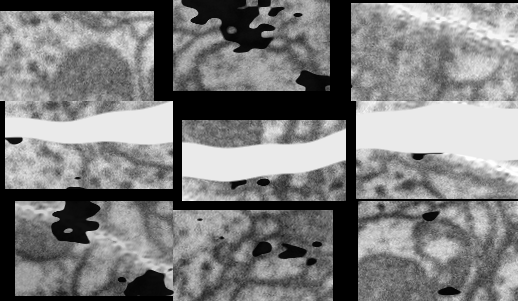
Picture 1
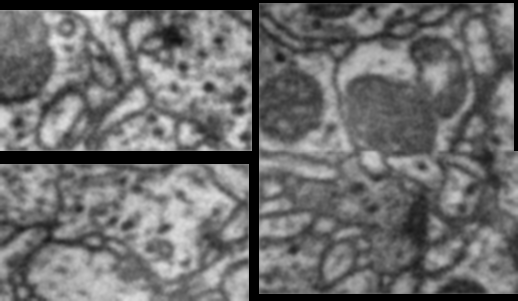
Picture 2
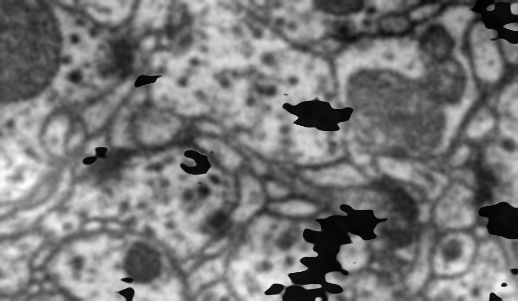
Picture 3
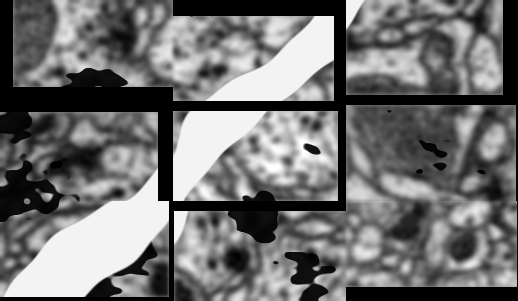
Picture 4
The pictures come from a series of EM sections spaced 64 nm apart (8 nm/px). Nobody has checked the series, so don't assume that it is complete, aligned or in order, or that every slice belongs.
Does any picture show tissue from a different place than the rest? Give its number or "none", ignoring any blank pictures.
none

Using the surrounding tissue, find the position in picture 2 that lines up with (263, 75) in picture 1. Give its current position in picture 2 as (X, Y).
(84, 275)

